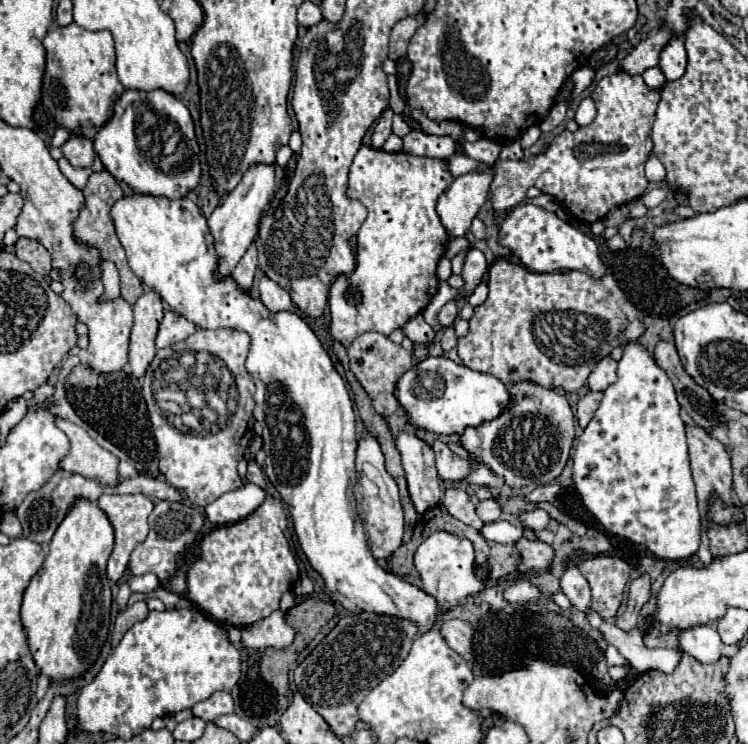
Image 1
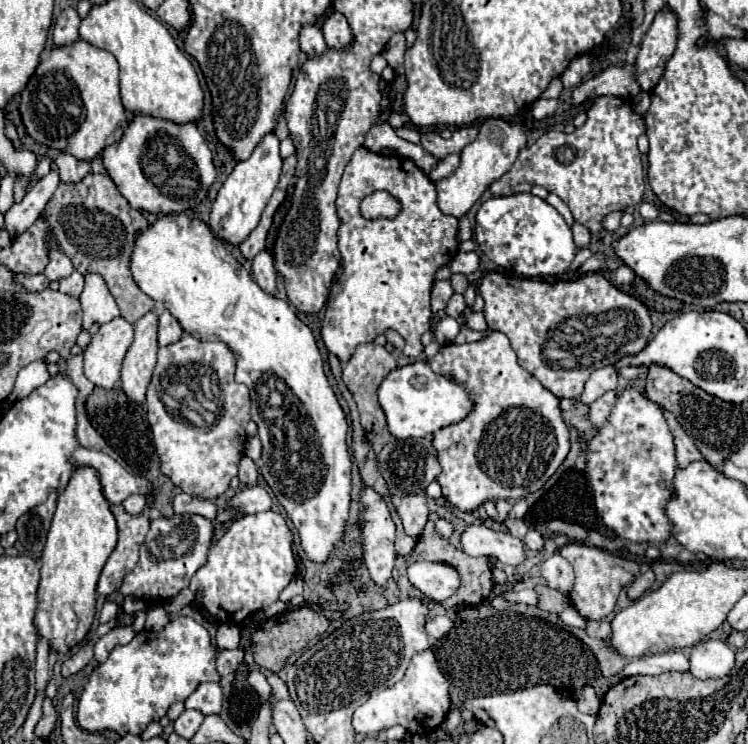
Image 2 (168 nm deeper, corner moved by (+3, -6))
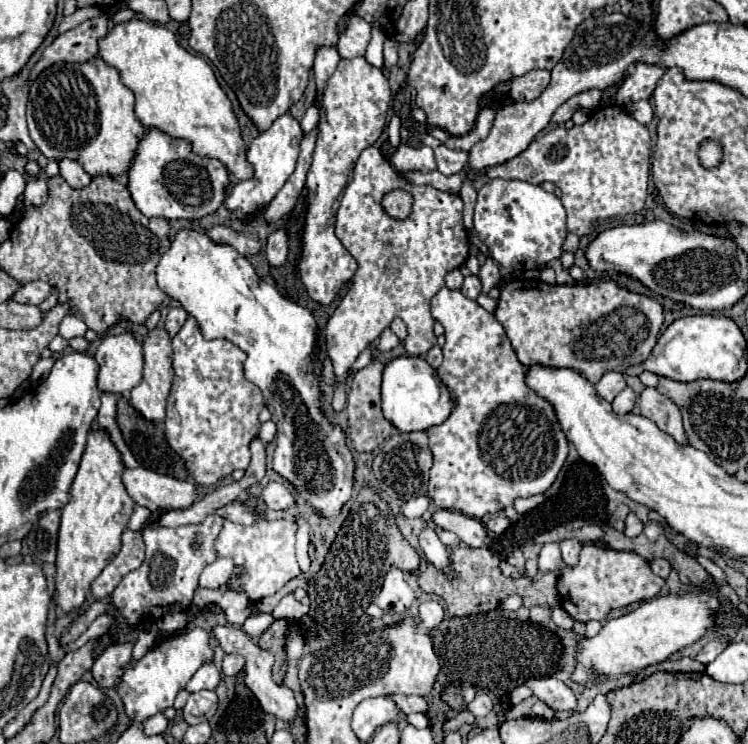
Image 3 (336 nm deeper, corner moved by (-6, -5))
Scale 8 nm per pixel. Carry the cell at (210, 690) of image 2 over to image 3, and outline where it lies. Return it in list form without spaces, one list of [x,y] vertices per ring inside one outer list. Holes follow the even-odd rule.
[[[205,661],[197,669],[197,673],[189,679],[189,683],[187,683],[185,689],[191,691],[191,693],[195,693],[197,689],[215,689],[217,683],[219,683],[219,679],[221,679],[221,669],[213,661]]]

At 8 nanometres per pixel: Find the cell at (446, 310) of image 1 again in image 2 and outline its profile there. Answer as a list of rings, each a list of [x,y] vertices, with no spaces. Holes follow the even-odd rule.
[[[454,294],[450,298],[450,302],[446,304],[446,316],[452,316],[452,318],[458,318],[462,314],[462,310],[466,308],[466,302],[464,302],[464,296],[462,294]]]

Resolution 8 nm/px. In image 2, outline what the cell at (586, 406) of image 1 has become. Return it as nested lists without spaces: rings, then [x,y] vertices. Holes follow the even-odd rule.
[[[606,392],[604,396],[600,396],[598,400],[594,400],[588,408],[588,418],[590,418],[590,422],[596,426],[596,428],[600,428],[604,422],[606,422],[606,418],[608,418],[608,414],[610,414],[610,410],[612,410],[612,402],[614,402],[614,398],[616,398],[616,392]]]

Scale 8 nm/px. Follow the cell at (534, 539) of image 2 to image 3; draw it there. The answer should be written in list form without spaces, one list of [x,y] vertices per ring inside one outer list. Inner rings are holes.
[[[545,543],[539,553],[539,571],[561,571],[557,581],[557,591],[561,601],[571,601],[577,609],[577,615],[571,615],[579,623],[587,623],[591,619],[605,621],[607,613],[613,609],[623,609],[631,603],[641,603],[647,599],[655,599],[665,585],[665,579],[655,575],[649,563],[637,553],[615,551],[605,545],[585,543],[579,555],[579,565],[567,567],[561,559],[557,543]]]

